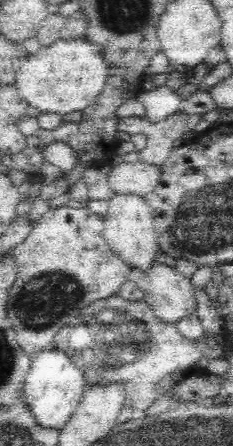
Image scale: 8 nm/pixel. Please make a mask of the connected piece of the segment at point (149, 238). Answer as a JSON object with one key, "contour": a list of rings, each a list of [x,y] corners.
{"contour":[[[115,196],[109,200],[105,214],[104,239],[111,253],[119,258],[130,269],[147,273],[153,267],[160,253],[156,241],[151,209],[141,196]]]}

